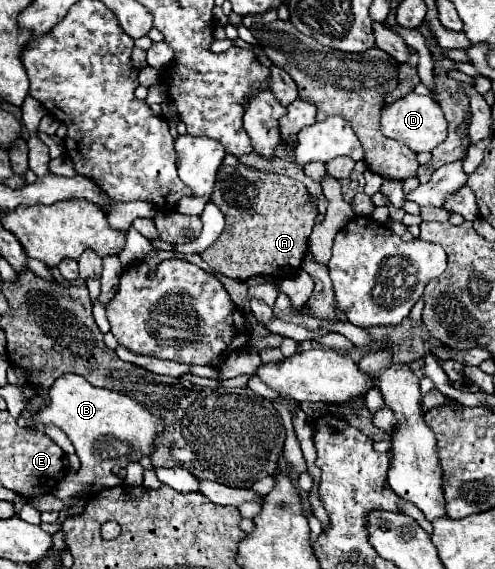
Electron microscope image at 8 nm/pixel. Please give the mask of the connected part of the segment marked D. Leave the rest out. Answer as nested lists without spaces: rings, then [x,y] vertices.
[[[408,93],[402,99],[396,99],[394,103],[384,103],[382,115],[380,115],[380,129],[386,137],[408,145],[416,153],[430,151],[446,139],[444,113],[442,113],[440,105],[436,105],[436,101],[430,99],[430,95],[422,97],[416,93]]]

